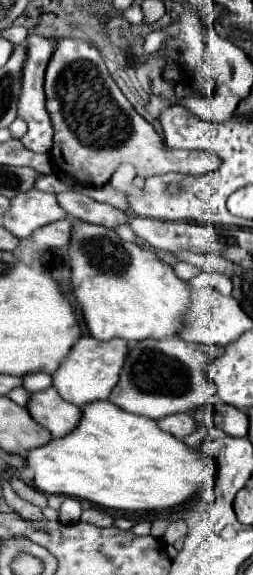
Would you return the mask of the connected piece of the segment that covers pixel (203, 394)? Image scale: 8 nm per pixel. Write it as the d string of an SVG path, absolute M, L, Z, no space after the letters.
M178 337L164 341L134 341L130 343L118 385L110 393L110 401L120 409L142 415L148 419L162 419L174 413L190 413L202 405L208 405L216 393L212 379L208 377L208 365L224 349L200 343L186 343Z

